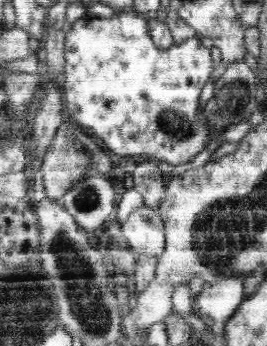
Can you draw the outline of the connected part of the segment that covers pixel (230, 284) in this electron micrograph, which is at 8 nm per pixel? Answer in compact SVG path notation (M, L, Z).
M227 277L215 282L205 282L199 296L195 296L197 309L203 315L211 315L214 325L226 323L243 300L244 279Z

